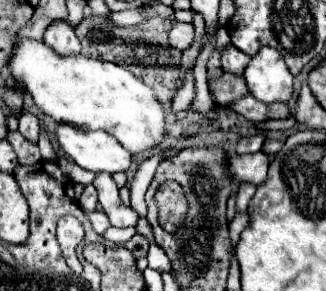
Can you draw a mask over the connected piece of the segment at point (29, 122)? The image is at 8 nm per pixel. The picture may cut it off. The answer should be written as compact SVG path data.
M24 112L22 116L20 116L20 134L26 138L26 140L30 140L30 142L38 142L38 118L34 116L34 114L30 114L30 112Z

